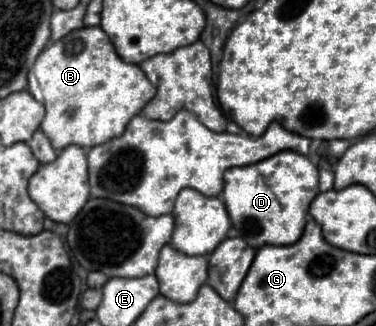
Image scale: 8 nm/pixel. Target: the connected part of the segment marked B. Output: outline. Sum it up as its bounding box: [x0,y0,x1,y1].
[28,28,156,150]

